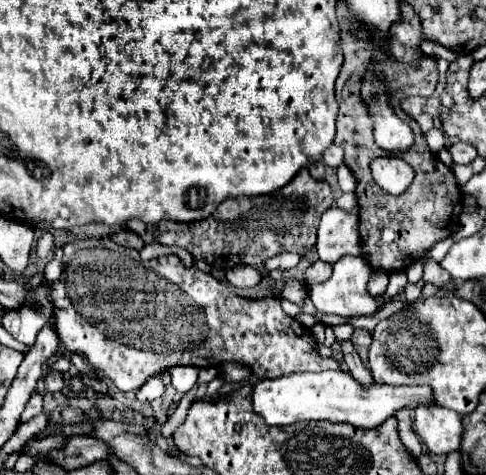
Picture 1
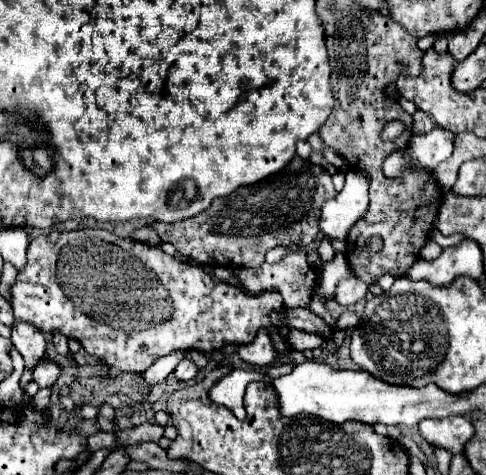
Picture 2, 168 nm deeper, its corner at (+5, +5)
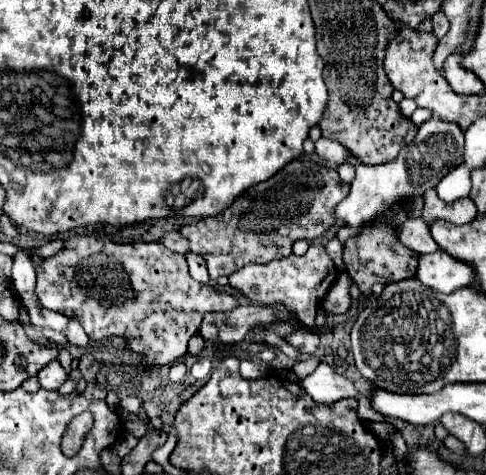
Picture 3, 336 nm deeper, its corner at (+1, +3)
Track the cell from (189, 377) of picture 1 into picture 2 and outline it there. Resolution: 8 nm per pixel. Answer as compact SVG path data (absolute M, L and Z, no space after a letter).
M182 360L174 370L174 376L178 380L192 380L192 378L196 378L196 374L198 374L198 370L190 360Z

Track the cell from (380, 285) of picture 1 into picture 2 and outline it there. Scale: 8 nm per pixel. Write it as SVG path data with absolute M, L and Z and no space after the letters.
M348 278L338 284L334 300L340 306L352 306L358 300L362 300L366 296L366 292L368 292L368 284L364 284L362 280L356 280L356 278Z

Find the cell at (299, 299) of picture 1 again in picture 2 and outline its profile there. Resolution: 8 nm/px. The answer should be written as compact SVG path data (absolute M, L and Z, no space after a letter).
M296 250L296 252L288 254L278 264L262 264L260 268L240 268L238 278L250 294L260 294L264 290L280 292L282 298L284 298L286 308L308 308L308 304L312 300L312 294L314 294L314 288L316 288L316 282L318 282L318 274L306 262L304 250Z

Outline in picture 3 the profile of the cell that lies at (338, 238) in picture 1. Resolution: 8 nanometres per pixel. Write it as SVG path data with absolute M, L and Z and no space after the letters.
M428 120L418 128L414 142L404 146L396 160L378 166L356 166L356 178L350 186L350 194L336 206L336 218L348 226L362 228L368 222L374 222L374 218L386 212L392 204L436 188L436 184L462 162L464 132L460 130L460 126L442 120Z

